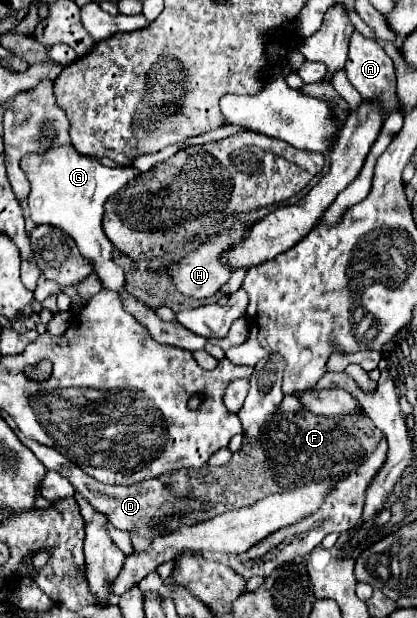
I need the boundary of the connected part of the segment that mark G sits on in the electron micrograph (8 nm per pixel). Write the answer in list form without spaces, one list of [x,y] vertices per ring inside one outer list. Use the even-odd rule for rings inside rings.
[[[57,144],[47,152],[31,152],[21,158],[21,168],[31,184],[29,192],[29,212],[35,224],[51,224],[63,228],[75,242],[83,256],[89,256],[93,270],[99,274],[103,288],[119,290],[125,286],[123,270],[111,260],[113,244],[105,236],[101,220],[103,206],[109,196],[119,192],[131,178],[137,176],[133,168],[107,168],[91,156],[79,154],[73,144]]]

